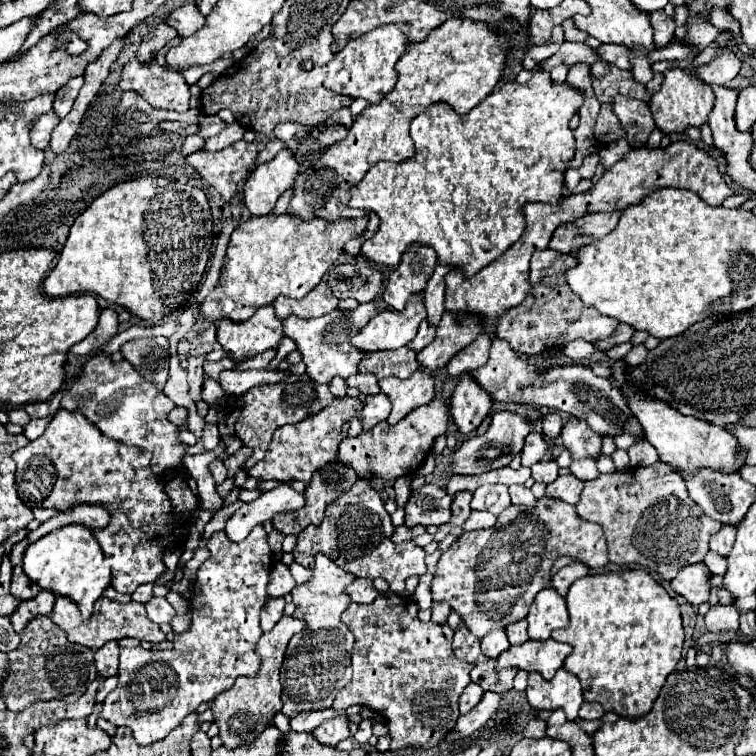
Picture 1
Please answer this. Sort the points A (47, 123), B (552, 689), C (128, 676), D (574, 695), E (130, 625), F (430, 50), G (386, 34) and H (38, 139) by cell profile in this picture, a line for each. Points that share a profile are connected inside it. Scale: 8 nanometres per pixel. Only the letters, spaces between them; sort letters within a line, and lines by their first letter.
A H
B D
C
E
F
G

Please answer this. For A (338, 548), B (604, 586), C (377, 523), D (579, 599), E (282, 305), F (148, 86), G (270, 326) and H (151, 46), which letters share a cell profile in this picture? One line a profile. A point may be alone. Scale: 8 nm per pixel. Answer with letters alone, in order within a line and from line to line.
A C
B D
E
F
G
H

